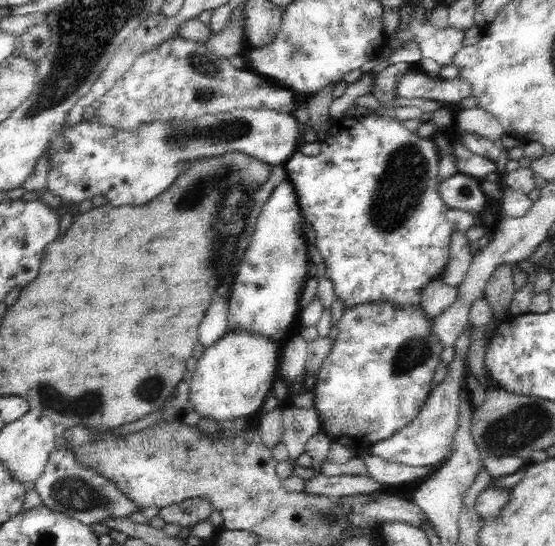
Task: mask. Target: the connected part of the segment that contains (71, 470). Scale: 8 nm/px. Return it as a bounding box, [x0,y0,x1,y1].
[31,450,140,526]

